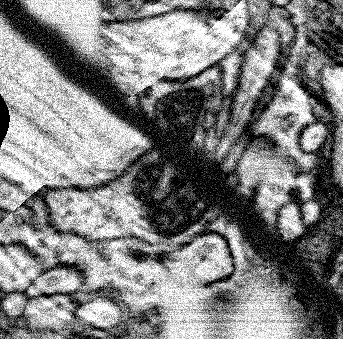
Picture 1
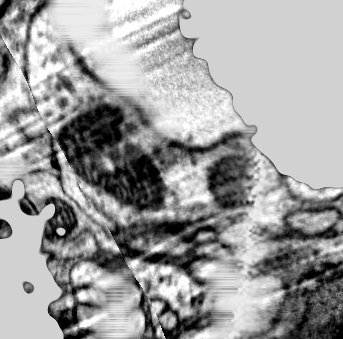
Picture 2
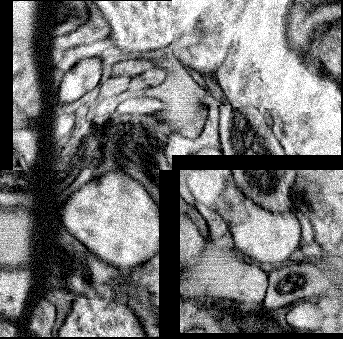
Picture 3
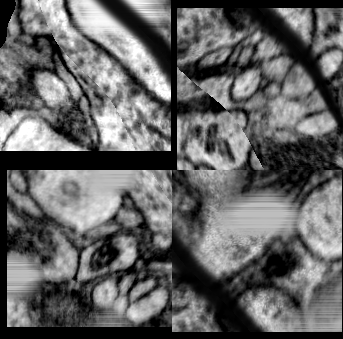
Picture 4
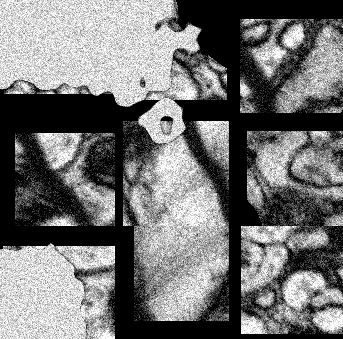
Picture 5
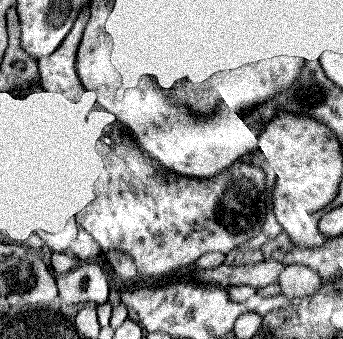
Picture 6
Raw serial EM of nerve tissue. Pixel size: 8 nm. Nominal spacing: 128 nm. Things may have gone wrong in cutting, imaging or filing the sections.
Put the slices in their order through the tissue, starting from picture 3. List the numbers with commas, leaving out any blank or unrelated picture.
3, 4, 6, 5, 2, 1

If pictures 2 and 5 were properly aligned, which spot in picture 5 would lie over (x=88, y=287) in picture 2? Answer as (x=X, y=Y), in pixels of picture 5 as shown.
(x=306, y=287)

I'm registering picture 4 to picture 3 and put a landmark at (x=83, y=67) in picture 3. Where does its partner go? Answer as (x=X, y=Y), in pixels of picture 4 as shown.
(x=258, y=67)

